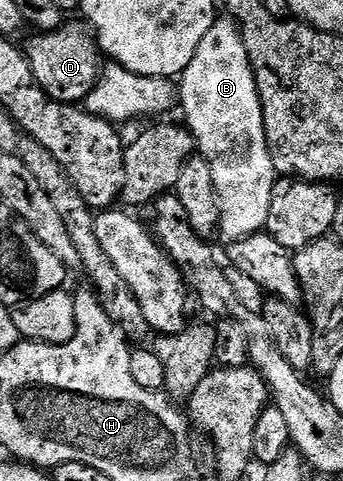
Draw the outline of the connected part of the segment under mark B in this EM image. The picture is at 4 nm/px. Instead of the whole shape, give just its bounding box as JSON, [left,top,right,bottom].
[178,18,278,242]

